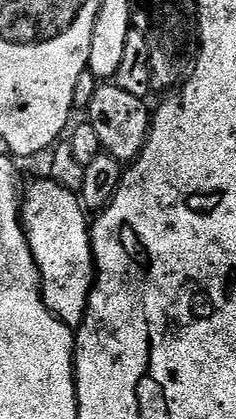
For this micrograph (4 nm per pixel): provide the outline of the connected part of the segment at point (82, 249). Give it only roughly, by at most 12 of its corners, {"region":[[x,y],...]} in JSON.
{"region":[[50,177],[21,194],[43,299],[78,328],[95,289],[88,211]]}

